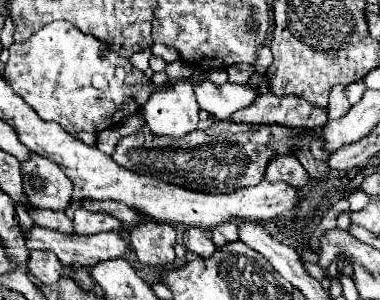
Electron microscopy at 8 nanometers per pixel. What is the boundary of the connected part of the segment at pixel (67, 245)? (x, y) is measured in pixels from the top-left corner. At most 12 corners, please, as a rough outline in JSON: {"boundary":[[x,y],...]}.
{"boundary":[[33,225],[29,249],[49,249],[63,265],[91,267],[125,257],[119,233],[65,235]]}

